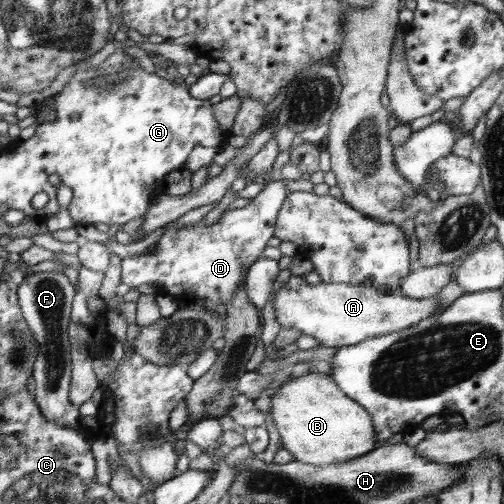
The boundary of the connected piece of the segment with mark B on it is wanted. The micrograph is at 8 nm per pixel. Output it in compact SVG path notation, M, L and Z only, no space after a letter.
M309 372L280 385L271 397L272 420L283 442L296 461L324 467L360 458L377 447L377 430L371 413L349 397L333 378Z

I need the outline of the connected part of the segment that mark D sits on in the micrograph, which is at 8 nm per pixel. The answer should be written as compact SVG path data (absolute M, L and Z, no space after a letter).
M283 177L266 184L266 187L243 208L225 210L217 222L207 226L202 221L194 225L167 224L164 234L158 237L152 252L129 256L121 260L121 280L132 289L142 284L155 284L161 292L175 297L188 296L204 303L228 304L248 269L260 259L268 240L275 236L275 223L286 201L287 188Z

